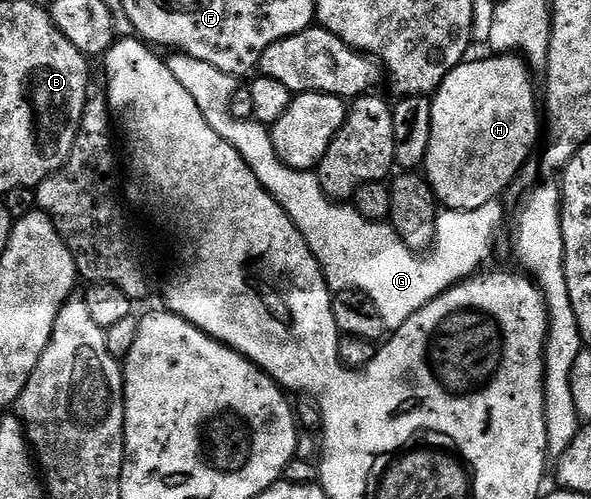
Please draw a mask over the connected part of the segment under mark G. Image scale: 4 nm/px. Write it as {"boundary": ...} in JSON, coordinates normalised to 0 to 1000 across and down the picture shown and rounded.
{"boundary":[[[298,106],[289,116],[284,114],[281,126],[293,144],[293,152],[299,152],[301,164],[318,180],[320,192],[327,192],[327,200],[333,200],[340,224],[350,230],[357,255],[387,291],[401,297],[401,305],[411,315],[415,329],[421,329],[428,353],[435,353],[435,361],[443,373],[472,403],[472,413],[496,441],[499,455],[513,467],[513,479],[523,489],[530,513],[540,525],[545,545],[553,557],[555,575],[567,585],[604,581],[607,587],[624,593],[624,601],[631,601],[631,609],[638,609],[641,629],[651,641],[657,663],[673,661],[675,653],[685,649],[685,641],[692,641],[692,633],[706,627],[717,609],[746,593],[758,577],[782,565],[785,557],[799,555],[816,535],[810,531],[829,513],[831,499],[838,493],[838,475],[844,469],[844,451],[851,445],[849,403],[839,401],[827,409],[814,409],[814,417],[799,421],[745,419],[736,487],[729,493],[726,507],[717,513],[714,507],[694,501],[655,445],[619,445],[601,423],[599,411],[575,409],[557,395],[543,377],[538,347],[525,341],[497,341],[484,333],[462,297],[459,263],[453,255],[430,240],[421,244],[401,240],[391,222],[394,184],[406,178],[408,172],[406,158],[399,150],[374,144],[374,136],[360,136],[360,128],[347,128],[347,120],[321,116],[318,108]]]}

